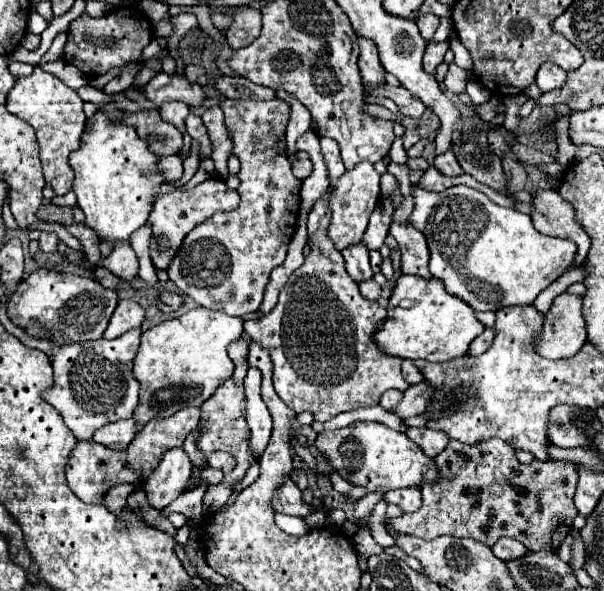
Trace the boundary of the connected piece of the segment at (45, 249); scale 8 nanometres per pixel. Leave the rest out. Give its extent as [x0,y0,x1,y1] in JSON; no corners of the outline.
[38,233,58,253]

